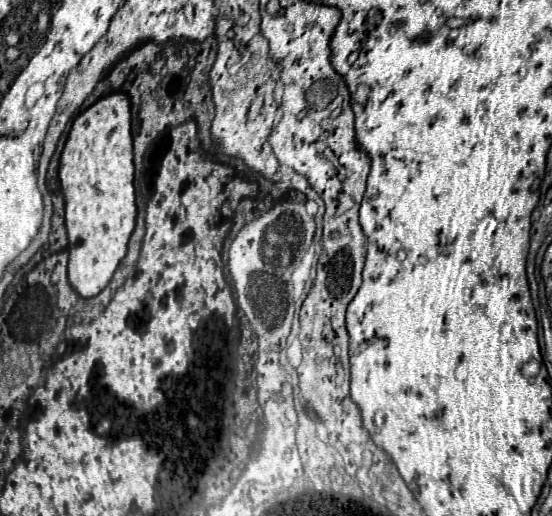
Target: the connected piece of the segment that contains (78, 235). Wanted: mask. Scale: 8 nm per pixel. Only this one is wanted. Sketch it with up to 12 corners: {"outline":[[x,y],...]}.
{"outline":[[126,94],[60,156],[70,284],[102,292],[138,214]]}

